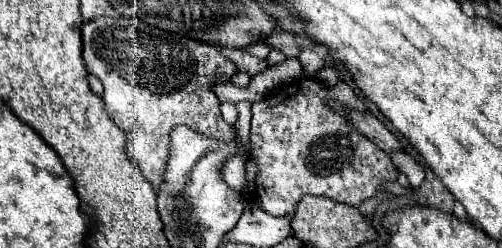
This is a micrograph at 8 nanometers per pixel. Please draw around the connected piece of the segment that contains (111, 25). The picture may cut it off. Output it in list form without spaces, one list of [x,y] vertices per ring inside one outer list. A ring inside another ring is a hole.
[[[98,16],[82,24],[82,58],[86,62],[88,74],[100,78],[104,84],[104,108],[112,122],[116,122],[126,132],[128,156],[142,170],[144,178],[152,182],[154,190],[158,190],[162,184],[162,170],[166,168],[168,160],[168,134],[176,124],[192,126],[196,132],[214,136],[218,140],[232,136],[234,128],[222,120],[220,102],[210,86],[214,80],[228,80],[232,72],[236,72],[236,66],[216,46],[202,44],[168,30],[164,32],[162,28],[148,26],[136,18]]]

